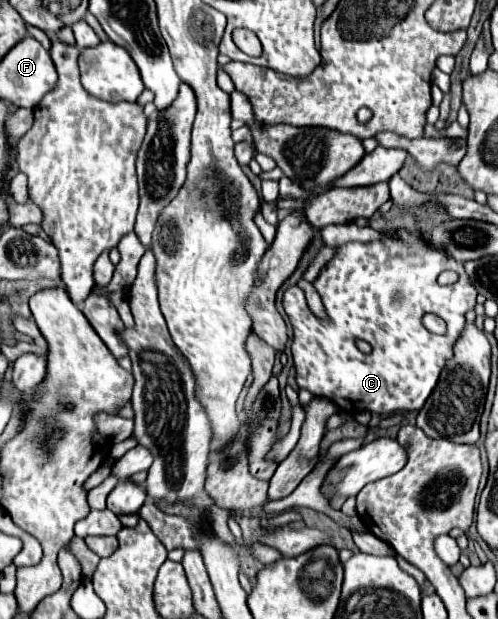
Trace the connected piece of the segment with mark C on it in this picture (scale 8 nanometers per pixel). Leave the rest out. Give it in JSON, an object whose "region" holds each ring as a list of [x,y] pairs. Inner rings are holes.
{"region":[[[402,227],[390,239],[374,243],[350,241],[350,245],[340,245],[334,251],[334,257],[322,267],[316,281],[312,281],[314,289],[322,297],[330,321],[320,321],[310,313],[302,289],[290,287],[284,291],[282,307],[294,329],[292,357],[298,387],[308,389],[316,397],[330,399],[340,411],[354,415],[360,411],[378,415],[396,411],[420,411],[424,401],[436,387],[446,359],[452,357],[452,347],[464,327],[466,311],[474,309],[476,305],[478,293],[470,283],[470,277],[464,273],[464,265],[460,261],[454,261],[454,257],[446,257],[442,249],[434,249],[434,245],[430,245],[430,239],[426,239],[424,235],[410,233]],[[446,269],[456,271],[460,279],[454,285],[442,287],[436,283],[436,277]],[[426,313],[434,313],[446,321],[444,335],[434,335],[424,329],[422,317]],[[356,339],[368,341],[372,345],[372,353],[364,355],[362,351],[358,351],[354,343]]]}

